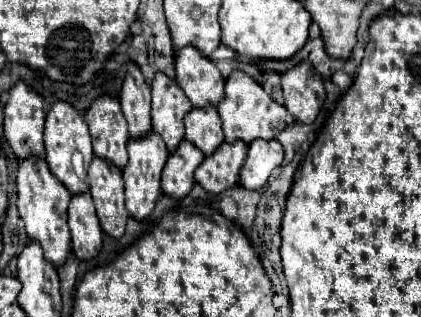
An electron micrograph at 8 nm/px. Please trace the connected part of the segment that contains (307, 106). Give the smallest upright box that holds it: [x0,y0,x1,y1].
[281,64,325,124]

